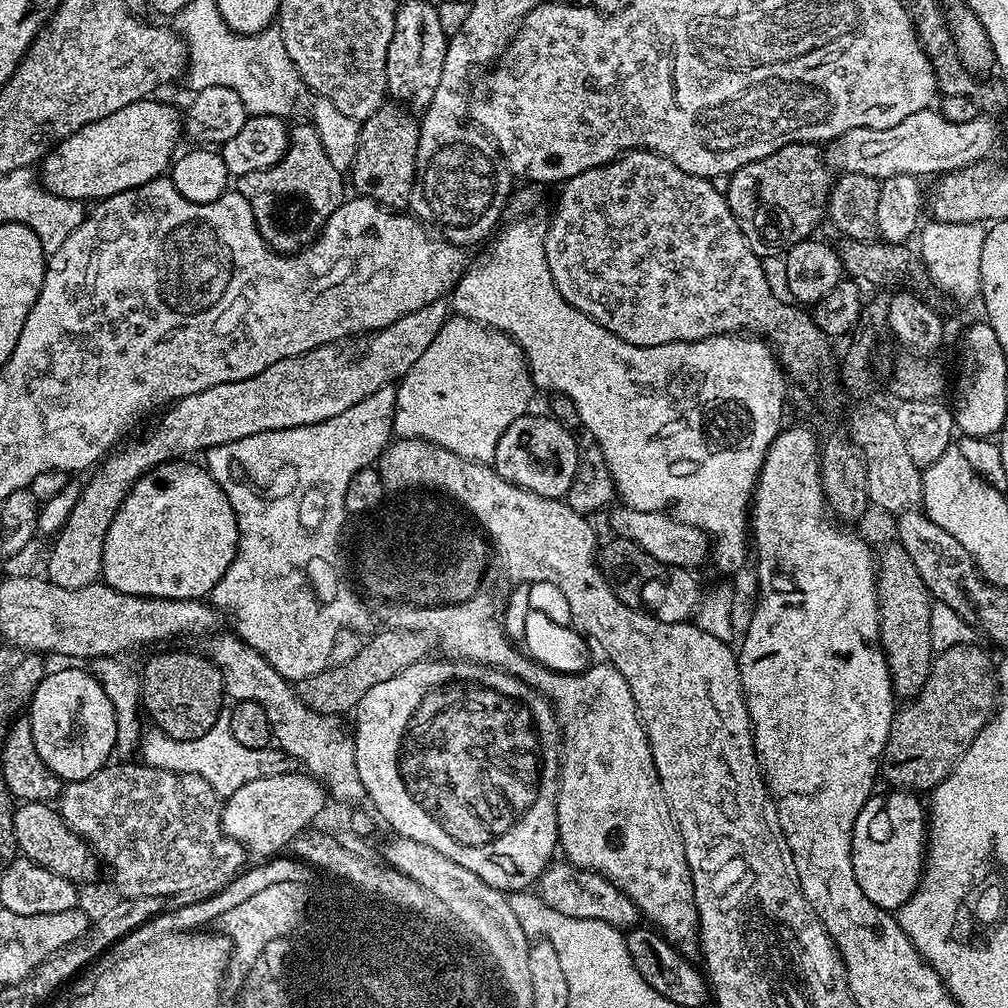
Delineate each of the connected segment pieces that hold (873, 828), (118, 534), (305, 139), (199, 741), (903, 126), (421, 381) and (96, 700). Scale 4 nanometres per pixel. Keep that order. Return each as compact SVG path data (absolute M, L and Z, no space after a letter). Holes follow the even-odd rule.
M888 790L885 796L873 794L862 806L852 827L852 865L854 878L862 886L862 894L874 902L874 906L895 910L901 908L916 892L920 875L924 873L926 841L928 838L928 817L921 797L907 790Z
M194 462L158 465L134 482L106 531L103 583L131 596L204 600L236 553L236 515L207 467Z
M308 122L291 129L288 148L278 163L269 168L254 170L250 174L242 174L234 180L235 191L240 192L242 198L250 202L250 210L254 210L254 222L262 238L274 251L281 254L295 254L301 248L308 247L324 227L330 214L334 214L334 210L338 210L338 206L344 203L346 199L344 184L346 188L345 177L338 170L334 170L334 166L330 166L330 158L326 158L322 138L318 138L316 129Z
M221 709L214 726L196 739L178 740L170 738L157 728L150 728L150 731L147 729L140 743L143 763L163 772L190 773L192 776L201 777L220 798L227 798L242 786L246 786L246 783L257 781L258 778L277 777L278 774L295 771L296 762L280 748L246 747L235 741L230 728L231 717L231 709ZM264 760L268 760L268 765L264 765Z
M931 107L902 118L898 126L886 130L859 128L838 136L826 148L826 160L833 169L857 172L883 181L892 175L939 177L946 172L965 168L985 159L984 156L996 144L996 124L992 120L977 118L970 122L950 122L938 110Z
M453 315L445 319L434 342L426 346L426 354L422 354L422 358L418 358L398 381L392 431L406 440L427 440L475 464L488 464L494 458L494 450L498 450L502 434L531 409L528 407L532 404L532 392L532 374L528 371L524 352L506 333L487 328L465 316Z
M83 667L60 668L57 672L49 671L32 695L30 701L30 719L34 746L53 774L64 782L89 780L95 772L105 767L113 759L115 742L115 708L110 698L103 692L103 686Z

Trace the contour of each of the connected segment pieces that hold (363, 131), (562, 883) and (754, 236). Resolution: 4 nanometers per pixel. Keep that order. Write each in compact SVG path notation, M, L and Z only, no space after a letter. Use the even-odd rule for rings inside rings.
M381 106L369 120L360 124L360 133L358 134L358 146L356 147L356 160L350 169L350 184L357 189L359 195L366 196L370 200L385 206L400 206L400 204L409 199L412 190L416 186L416 151L418 150L418 138L420 137L420 126L415 119L411 120L407 116L407 111L399 107L388 108Z
M553 862L540 875L534 885L535 895L550 910L564 914L566 918L594 918L610 926L627 930L637 923L636 903L606 877L567 862ZM560 863L560 864L559 864Z
M815 143L787 144L761 160L743 164L727 177L728 205L740 227L740 233L761 258L776 251L793 248L809 239L826 216L828 193L833 173Z

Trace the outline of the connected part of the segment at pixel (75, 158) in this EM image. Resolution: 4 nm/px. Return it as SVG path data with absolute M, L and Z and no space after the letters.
M156 98L139 100L122 110L114 110L98 122L82 126L74 134L67 136L44 157L38 168L38 180L48 192L81 202L99 202L108 196L142 186L151 180L159 180L169 171L177 155L176 143L182 140L182 116L168 104L159 104Z

